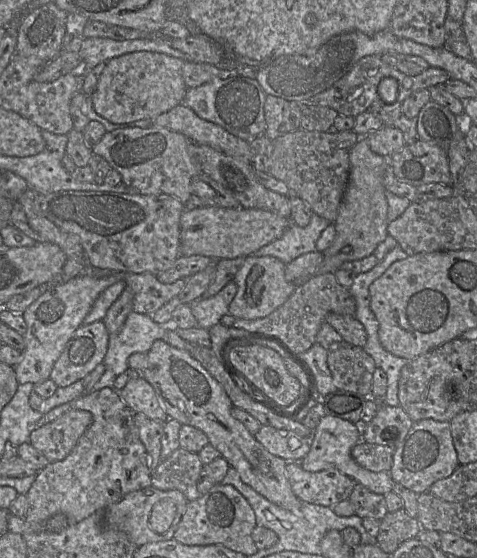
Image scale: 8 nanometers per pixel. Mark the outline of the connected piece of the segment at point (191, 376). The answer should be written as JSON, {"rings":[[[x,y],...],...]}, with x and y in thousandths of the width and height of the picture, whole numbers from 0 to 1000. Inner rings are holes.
{"rings":[[[327,609],[308,631],[308,658],[287,668],[321,694],[350,746],[426,772],[438,796],[497,842],[512,866],[570,901],[625,916],[633,898],[614,884],[600,855],[602,826],[568,814],[505,754],[486,746],[488,726],[465,692],[394,629]]]}

